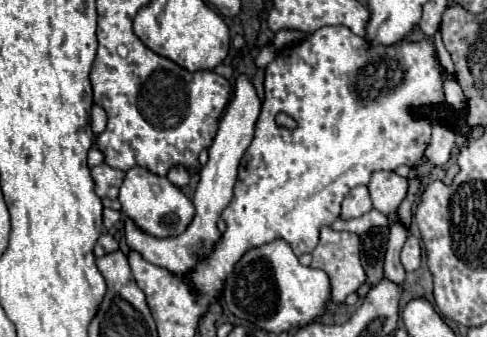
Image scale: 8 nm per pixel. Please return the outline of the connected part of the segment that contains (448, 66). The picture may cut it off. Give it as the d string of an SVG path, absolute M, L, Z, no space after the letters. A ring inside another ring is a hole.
M440 27L438 28L438 31L436 32L433 41L434 41L436 50L438 52L439 61L440 61L441 65L445 68L445 70L447 72L449 72L450 74L456 75L454 63L442 41Z

